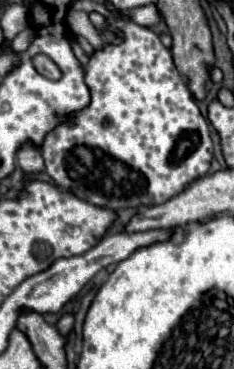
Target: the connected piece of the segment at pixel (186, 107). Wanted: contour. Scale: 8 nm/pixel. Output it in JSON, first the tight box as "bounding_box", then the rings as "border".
{"bounding_box":[40,18,212,210],"border":[[[106,18],[106,24],[122,42],[108,42],[100,50],[94,50],[88,64],[82,66],[84,82],[90,88],[90,104],[64,116],[64,120],[46,134],[40,146],[46,172],[56,186],[110,210],[162,204],[210,170],[212,138],[208,122],[200,114],[196,100],[172,62],[170,50],[160,42],[158,34],[116,18]]]}

